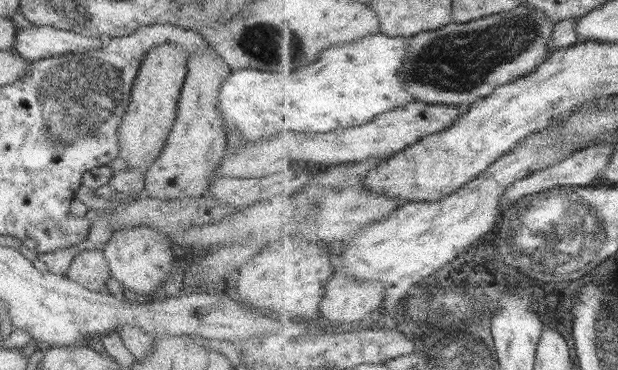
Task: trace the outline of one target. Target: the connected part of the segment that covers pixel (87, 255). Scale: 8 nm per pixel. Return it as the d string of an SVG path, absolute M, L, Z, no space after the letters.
M95 248L74 254L64 276L90 291L104 292L106 280L111 277L111 274L104 260L102 249Z

